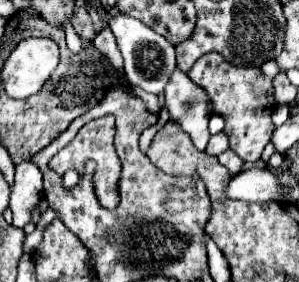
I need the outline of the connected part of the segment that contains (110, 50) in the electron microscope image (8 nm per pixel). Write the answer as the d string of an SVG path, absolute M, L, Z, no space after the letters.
M102 28L102 30L98 32L98 36L94 38L94 46L98 46L98 48L106 54L106 58L110 60L110 64L112 64L112 66L116 66L116 70L120 72L120 80L123 80L123 57L120 50L118 50L118 46L116 46L116 38L114 38L112 30Z

